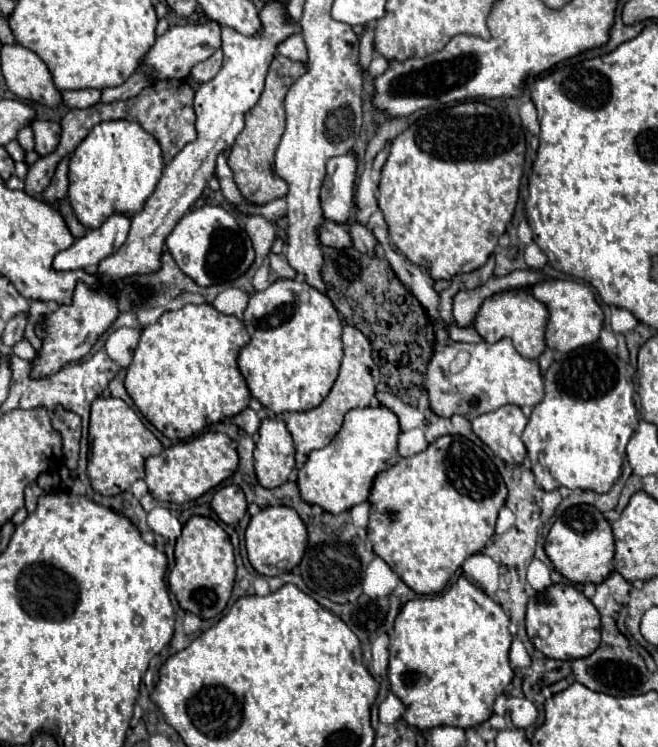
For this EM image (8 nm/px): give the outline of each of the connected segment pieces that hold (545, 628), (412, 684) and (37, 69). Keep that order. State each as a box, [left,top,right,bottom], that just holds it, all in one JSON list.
[[527,584,601,660],[388,576,513,730],[1,44,63,108]]

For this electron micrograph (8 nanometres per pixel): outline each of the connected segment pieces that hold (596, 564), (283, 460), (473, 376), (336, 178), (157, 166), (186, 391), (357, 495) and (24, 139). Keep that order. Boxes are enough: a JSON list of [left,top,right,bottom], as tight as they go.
[[545,504,615,584],[255,418,295,488],[423,338,543,420],[321,152,357,222],[69,120,163,228],[125,304,251,440],[299,408,399,514],[17,126,35,152]]

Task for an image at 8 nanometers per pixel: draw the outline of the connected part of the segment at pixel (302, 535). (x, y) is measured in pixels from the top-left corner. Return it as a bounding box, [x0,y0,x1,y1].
[245,506,307,576]

